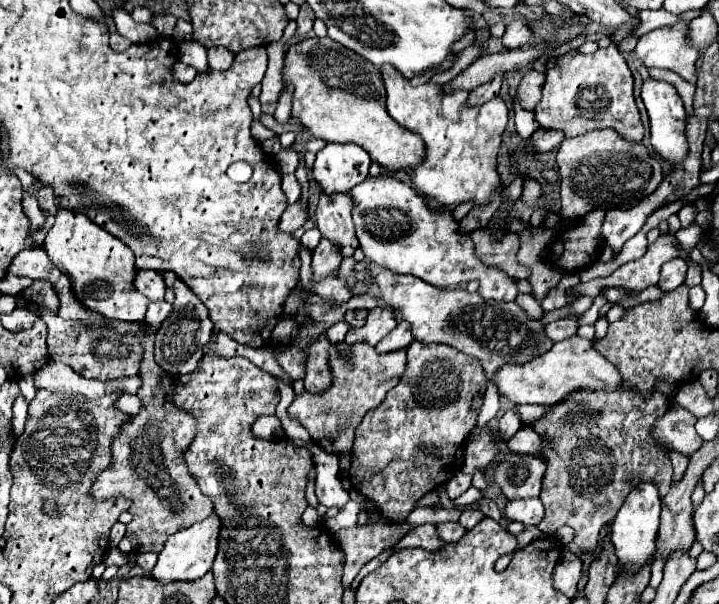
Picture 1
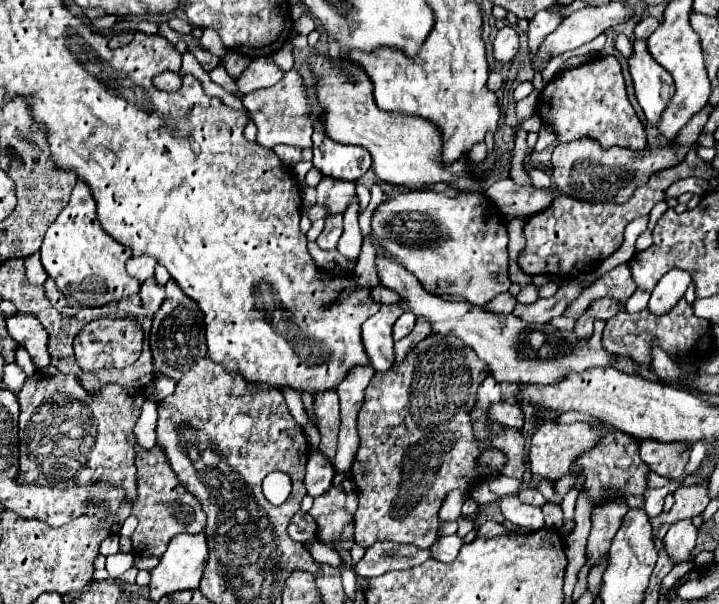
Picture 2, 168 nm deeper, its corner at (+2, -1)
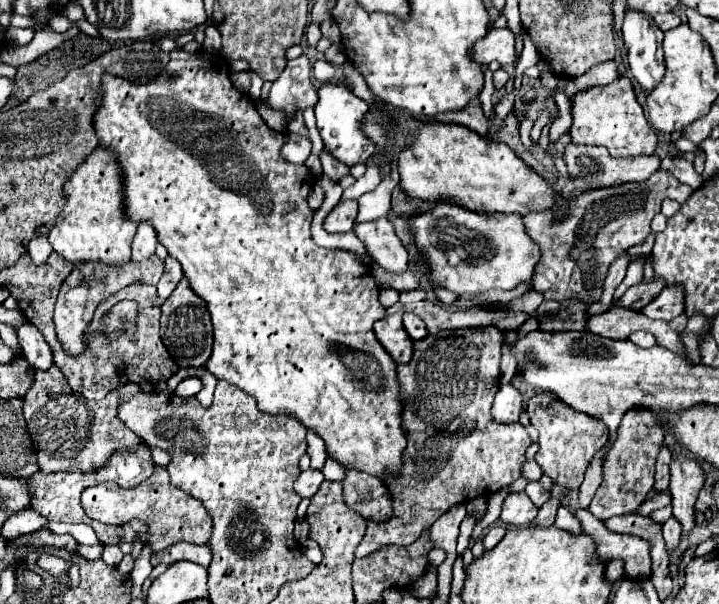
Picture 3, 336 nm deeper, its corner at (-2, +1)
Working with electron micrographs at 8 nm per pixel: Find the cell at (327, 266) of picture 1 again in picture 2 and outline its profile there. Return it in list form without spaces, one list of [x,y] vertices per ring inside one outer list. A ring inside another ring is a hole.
[[[332,215],[332,217],[328,217],[326,227],[324,227],[322,235],[316,239],[316,243],[320,245],[320,249],[332,251],[332,249],[336,249],[340,235],[342,235],[342,215]]]

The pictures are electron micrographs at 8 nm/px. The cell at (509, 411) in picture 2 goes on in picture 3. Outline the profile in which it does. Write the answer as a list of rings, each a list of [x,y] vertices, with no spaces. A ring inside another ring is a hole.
[[[500,385],[498,395],[494,397],[492,415],[498,423],[516,423],[524,409],[522,395],[512,385]]]

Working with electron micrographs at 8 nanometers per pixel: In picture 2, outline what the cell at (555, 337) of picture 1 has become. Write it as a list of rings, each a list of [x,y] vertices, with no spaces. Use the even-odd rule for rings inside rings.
[[[604,297],[604,299],[596,299],[596,301],[594,301],[594,303],[588,307],[586,315],[592,315],[592,317],[596,317],[596,319],[606,321],[606,319],[614,317],[614,315],[616,315],[616,313],[618,313],[622,307],[624,307],[624,305],[622,305],[620,301]]]

